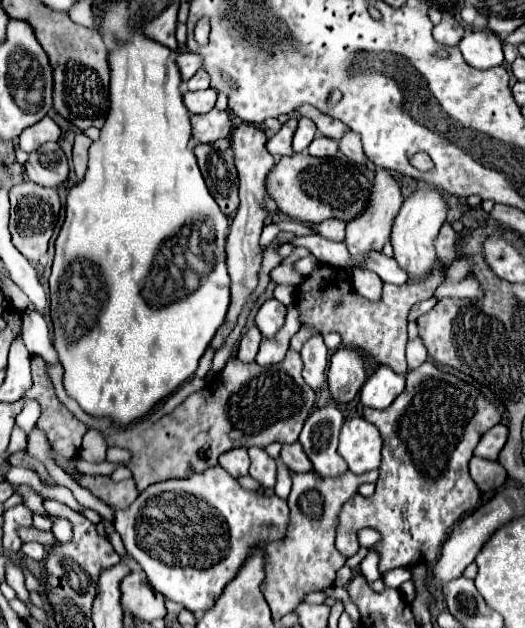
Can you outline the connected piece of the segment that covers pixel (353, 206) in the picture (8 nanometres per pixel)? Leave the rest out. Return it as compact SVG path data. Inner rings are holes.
M294 153L292 157L282 157L266 177L266 193L276 201L278 209L298 221L322 223L330 217L344 221L354 219L362 213L370 195L370 181L364 173L342 159L320 159L308 153Z

